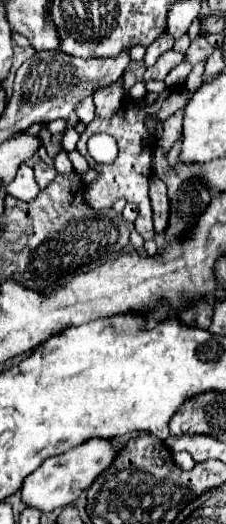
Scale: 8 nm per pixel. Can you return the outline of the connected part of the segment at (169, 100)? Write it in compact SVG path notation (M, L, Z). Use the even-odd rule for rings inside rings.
M176 85L176 87L166 87L166 91L162 95L156 93L146 93L142 99L130 99L124 101L120 111L114 113L110 119L102 119L96 117L88 129L80 135L80 141L76 145L76 149L88 159L90 167L98 172L97 178L86 186L85 199L93 209L101 210L111 208L116 199L124 197L126 201L134 201L138 205L138 219L136 219L136 231L144 237L144 239L154 239L154 227L152 227L152 209L150 209L150 197L148 197L148 183L150 183L150 173L152 173L152 153L154 153L154 145L156 139L154 135L148 133L146 129L146 121L148 119L158 119L158 121L166 121L168 117L172 117L176 111L184 109L190 101L190 91L184 85ZM94 133L108 133L118 141L118 157L116 161L109 165L100 165L90 157L88 149L86 149L86 141L94 135Z

